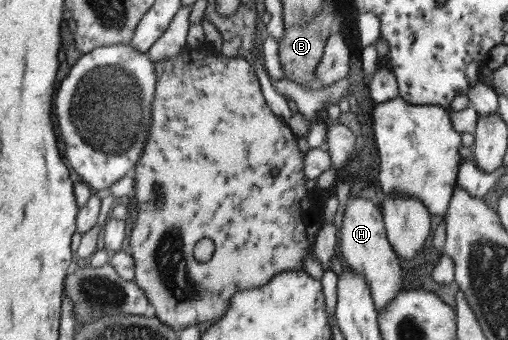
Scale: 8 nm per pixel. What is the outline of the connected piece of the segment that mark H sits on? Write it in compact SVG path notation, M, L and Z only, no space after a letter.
M357 190L352 193L342 213L339 245L343 263L359 273L367 283L376 311L383 308L392 296L404 290L404 274L400 272L402 267L388 243L380 207L360 197Z

